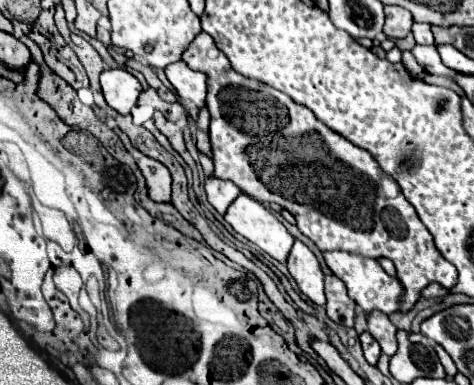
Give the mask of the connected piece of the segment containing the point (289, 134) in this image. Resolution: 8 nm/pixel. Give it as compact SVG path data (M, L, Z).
M204 31L198 33L190 47L184 51L182 61L186 61L190 69L202 71L208 77L206 107L210 111L210 147L214 175L218 179L236 183L246 195L266 205L278 203L280 207L288 209L296 217L298 229L310 241L314 241L322 253L334 249L354 255L368 255L374 259L388 257L396 267L396 275L400 275L400 283L404 285L404 295L400 298L400 311L403 313L412 309L428 283L436 281L446 289L454 287L458 279L456 267L448 263L444 255L440 255L430 231L424 227L414 207L400 191L398 183L378 167L370 153L328 129L308 107L294 103L282 91L236 73L230 67L228 57Z

